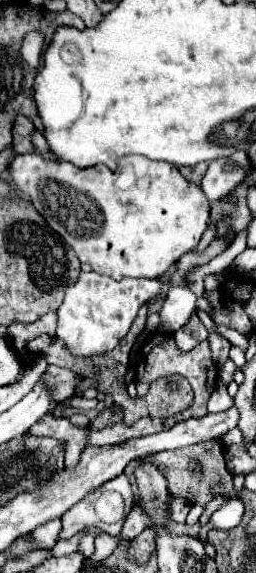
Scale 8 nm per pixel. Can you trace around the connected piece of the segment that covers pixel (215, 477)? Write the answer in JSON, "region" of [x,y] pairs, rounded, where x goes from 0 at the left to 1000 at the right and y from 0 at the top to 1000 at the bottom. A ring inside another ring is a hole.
{"region":[[[836,768],[727,778],[723,782],[695,782],[691,785],[656,785],[656,789],[617,789],[602,796],[578,796],[570,806],[602,810],[641,827],[656,855],[664,855],[672,866],[711,866],[742,880],[805,883],[852,862],[922,862],[914,848],[906,848],[906,827],[883,820],[883,806],[875,806],[875,792],[867,792],[867,775],[852,775]],[[750,806],[781,810],[789,834],[758,834],[742,827],[742,810]]]}

